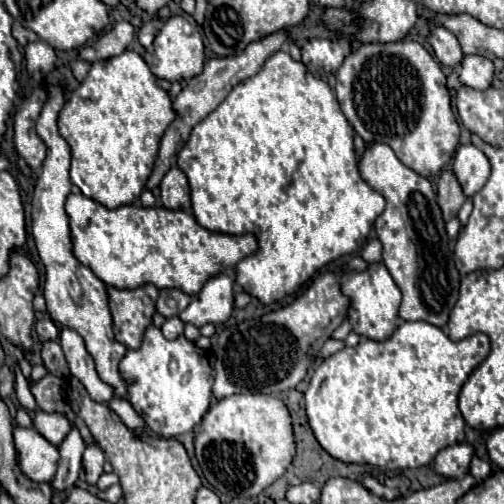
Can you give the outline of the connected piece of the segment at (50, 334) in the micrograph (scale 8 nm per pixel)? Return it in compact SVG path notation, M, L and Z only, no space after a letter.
M51 318L37 320L35 322L35 330L37 330L41 342L45 342L45 340L57 340L59 338L59 328L57 328L57 324Z

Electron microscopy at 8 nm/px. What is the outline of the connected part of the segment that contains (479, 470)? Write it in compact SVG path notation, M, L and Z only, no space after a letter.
M474 457L470 463L469 473L477 482L483 482L492 474L492 467L487 461Z

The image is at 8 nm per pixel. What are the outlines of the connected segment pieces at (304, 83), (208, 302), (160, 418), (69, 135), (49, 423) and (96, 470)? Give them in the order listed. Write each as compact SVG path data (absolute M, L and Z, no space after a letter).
M285 50L275 52L265 64L263 68L247 78L245 82L237 84L229 96L217 106L217 110L213 110L209 116L205 116L197 126L193 126L191 136L187 140L187 144L183 146L183 150L177 154L177 166L179 170L187 176L189 186L191 186L191 202L193 202L193 214L197 218L197 222L211 230L211 232L223 232L223 234L247 234L253 232L257 236L259 242L259 250L241 260L237 264L237 282L253 296L257 296L263 304L271 304L281 300L287 294L293 294L301 284L309 282L311 276L323 268L325 264L341 258L343 254L351 254L357 252L363 244L365 244L365 236L369 234L375 218L383 212L385 208L385 200L379 192L375 192L359 174L359 162L357 162L357 154L355 154L355 146L353 146L353 128L347 122L347 118L343 116L331 88L327 82L311 76L305 68L303 62L293 60Z
M227 274L213 276L199 294L195 294L189 306L179 314L185 324L201 328L203 324L223 324L233 312L233 280Z
M151 324L145 332L143 346L127 350L121 358L119 374L127 384L127 400L135 412L141 414L147 426L163 438L173 438L193 430L209 408L215 370L205 352L185 336L165 340L161 330Z
M125 50L109 60L93 62L87 78L69 94L59 114L59 134L71 146L71 182L109 210L139 204L161 136L173 120L169 94L157 86L157 78L137 52Z
M39 410L35 414L35 428L53 444L53 446L61 446L61 442L67 438L69 430L71 430L71 424L69 420L55 412L55 414L47 414L43 410Z
M93 444L93 446L87 446L85 448L85 454L83 454L83 470L87 474L87 484L89 486L95 486L99 476L103 474L103 464L105 464L105 456L103 456L103 450Z

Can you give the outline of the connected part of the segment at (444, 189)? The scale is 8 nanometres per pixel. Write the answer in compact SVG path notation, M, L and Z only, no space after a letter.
M451 168L443 170L441 178L439 178L439 184L437 184L437 196L439 196L439 206L441 206L441 212L443 212L443 220L449 222L451 218L457 216L459 208L463 206L465 202L465 194L455 178L455 174L451 172Z

